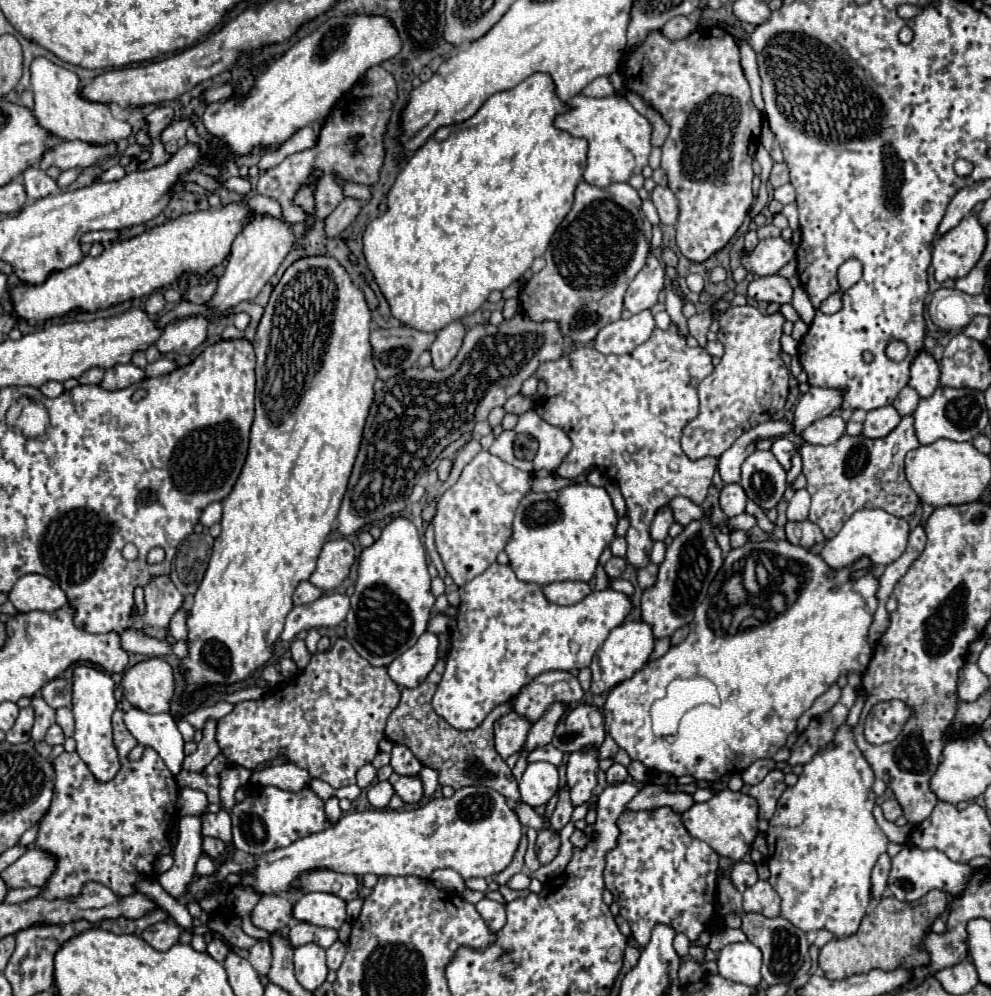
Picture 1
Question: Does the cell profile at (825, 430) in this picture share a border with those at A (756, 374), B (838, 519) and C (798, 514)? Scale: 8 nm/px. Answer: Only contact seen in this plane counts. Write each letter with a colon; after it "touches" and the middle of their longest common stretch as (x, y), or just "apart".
A: apart
B: touches (820, 444)
C: apart

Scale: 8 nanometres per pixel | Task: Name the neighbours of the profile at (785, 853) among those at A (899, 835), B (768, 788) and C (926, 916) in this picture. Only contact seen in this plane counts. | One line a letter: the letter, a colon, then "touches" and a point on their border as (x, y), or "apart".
A: touches (878, 824)
B: touches (777, 803)
C: touches (857, 927)

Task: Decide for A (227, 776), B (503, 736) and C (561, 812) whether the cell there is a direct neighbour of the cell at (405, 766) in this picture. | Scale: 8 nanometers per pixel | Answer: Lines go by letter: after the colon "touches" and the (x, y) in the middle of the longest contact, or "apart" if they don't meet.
A: apart
B: apart
C: apart

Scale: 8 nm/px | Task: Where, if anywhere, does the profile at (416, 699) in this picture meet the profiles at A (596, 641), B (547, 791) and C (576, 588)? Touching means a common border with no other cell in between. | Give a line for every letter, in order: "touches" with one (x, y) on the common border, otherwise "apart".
A: touches (445, 719)
B: touches (519, 792)
C: apart

